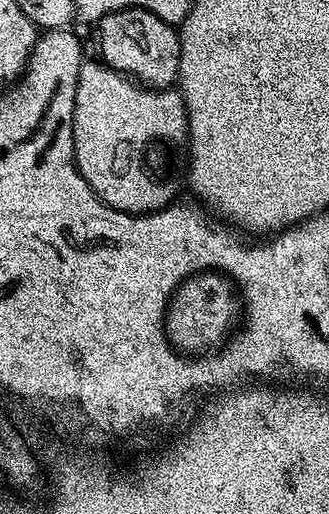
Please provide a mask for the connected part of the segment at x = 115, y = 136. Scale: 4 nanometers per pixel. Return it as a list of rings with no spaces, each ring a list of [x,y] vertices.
[[[98,60],[82,62],[72,111],[73,157],[77,170],[102,203],[134,215],[174,204],[176,183],[150,173],[147,152],[159,139],[182,142],[187,136],[186,105],[178,90],[146,88]]]

